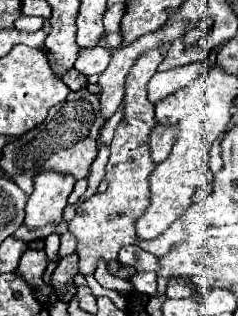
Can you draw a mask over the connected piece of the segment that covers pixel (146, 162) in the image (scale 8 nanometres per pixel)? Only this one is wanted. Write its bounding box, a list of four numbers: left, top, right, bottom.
[70,50,186,276]

